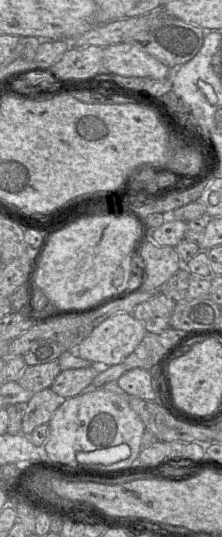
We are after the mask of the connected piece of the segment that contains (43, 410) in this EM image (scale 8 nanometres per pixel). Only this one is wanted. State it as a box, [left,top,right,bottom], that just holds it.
[21,388,65,436]

